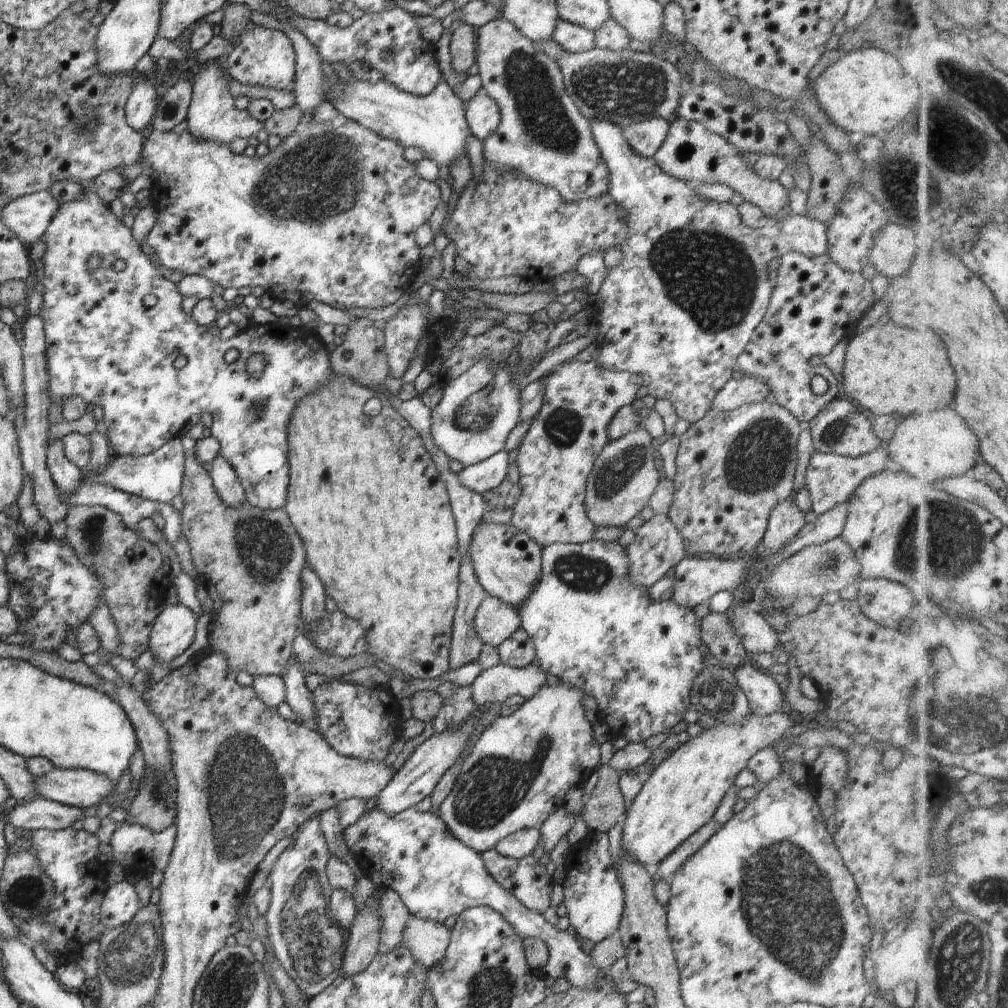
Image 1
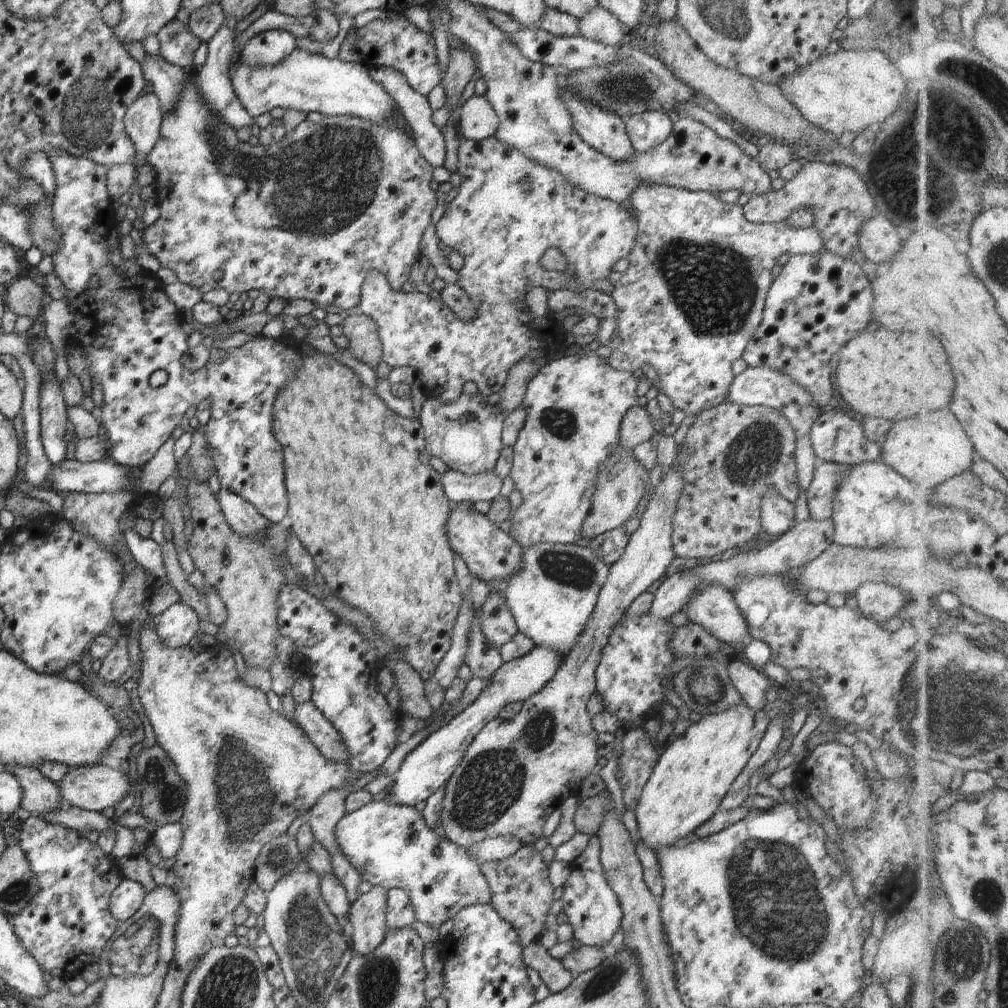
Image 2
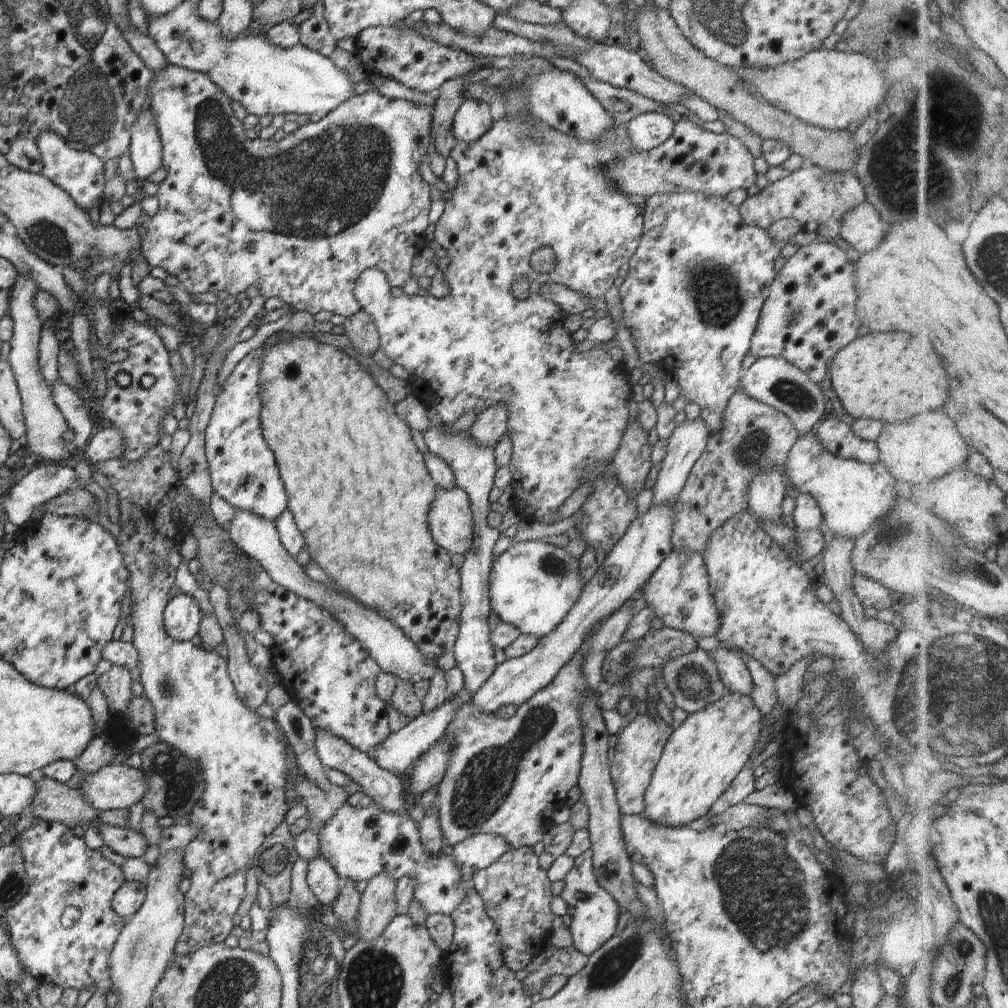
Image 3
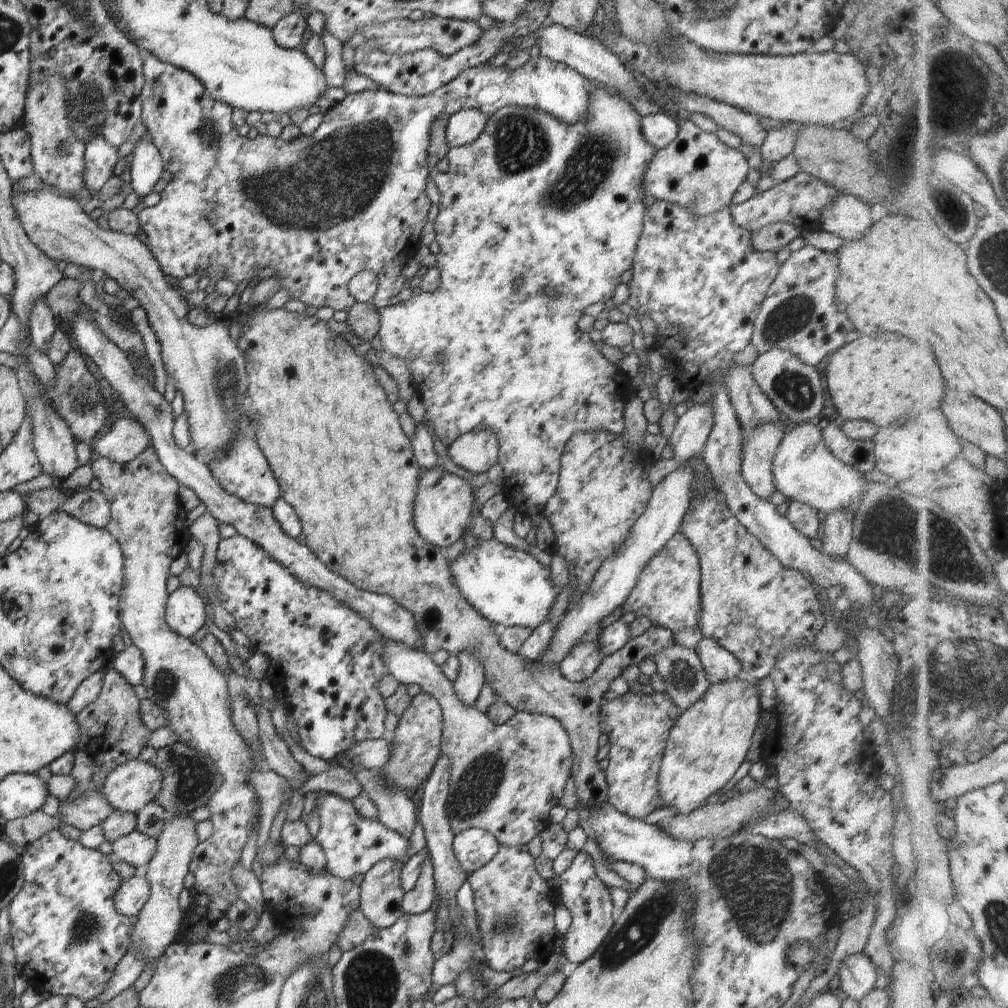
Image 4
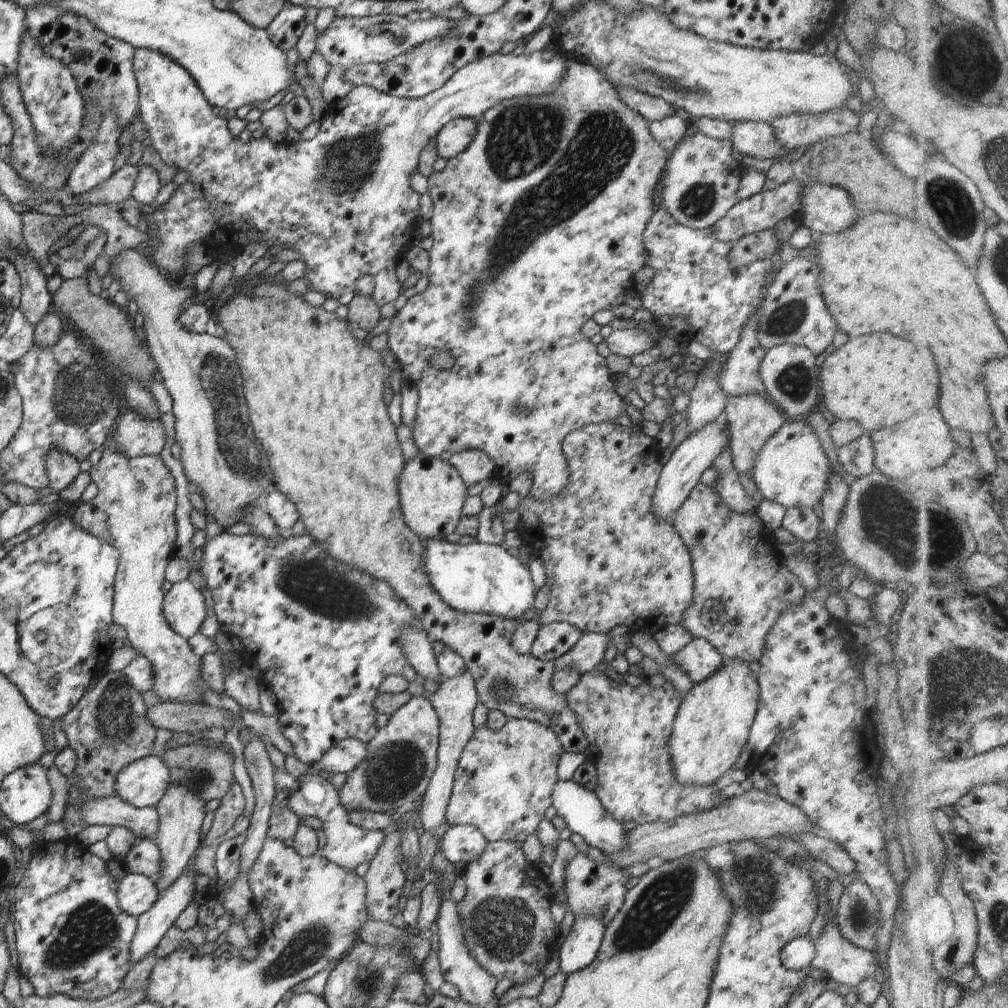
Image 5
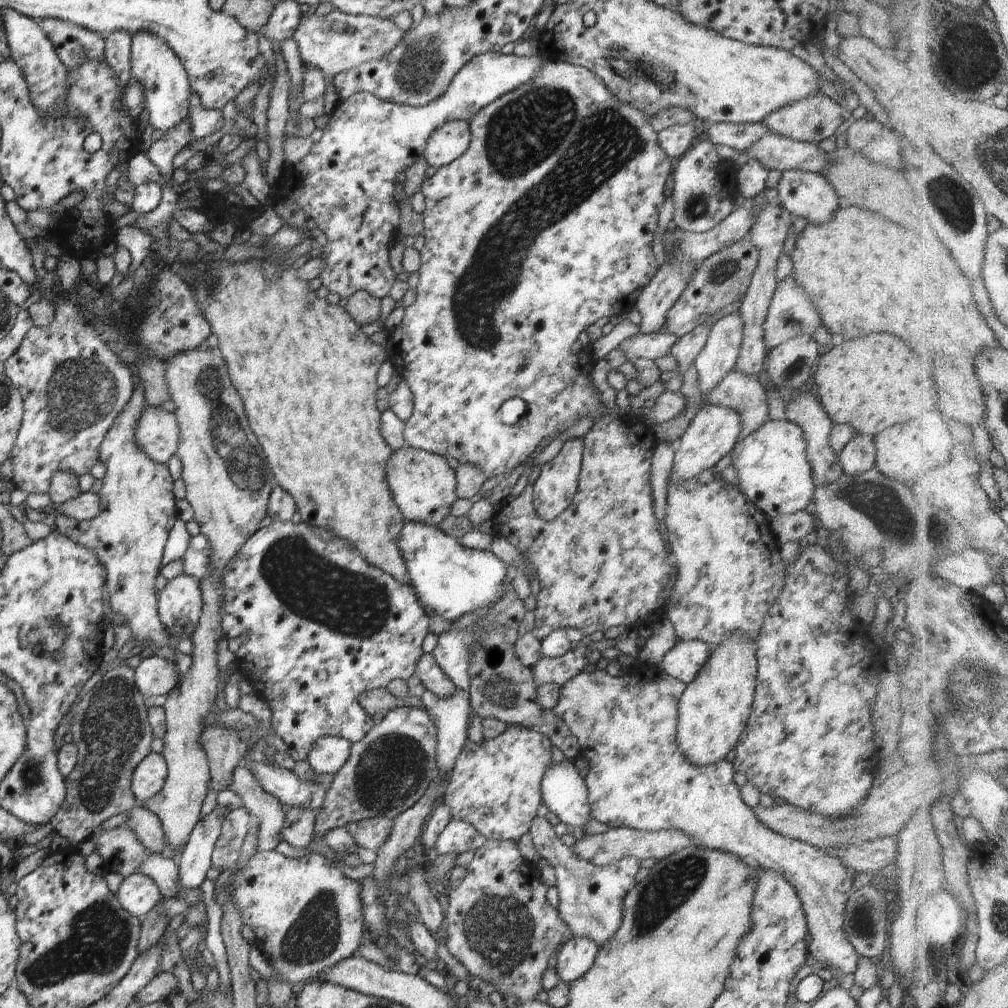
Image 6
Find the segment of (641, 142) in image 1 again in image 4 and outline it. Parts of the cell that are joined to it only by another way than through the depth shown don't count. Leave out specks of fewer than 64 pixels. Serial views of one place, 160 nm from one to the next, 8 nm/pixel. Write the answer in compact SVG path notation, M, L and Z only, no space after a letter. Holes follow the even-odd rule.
M662 110L640 118L640 132L655 150L665 148L678 135L678 124Z

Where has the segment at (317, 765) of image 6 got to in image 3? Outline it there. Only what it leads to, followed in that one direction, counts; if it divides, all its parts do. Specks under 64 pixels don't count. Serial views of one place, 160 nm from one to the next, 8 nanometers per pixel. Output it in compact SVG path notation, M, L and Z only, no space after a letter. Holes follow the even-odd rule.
M462 689L452 700L448 700L444 705L434 709L432 712L418 715L416 718L404 726L398 732L390 733L382 744L375 748L375 761L380 768L390 771L392 774L400 775L416 758L419 758L426 751L435 745L435 743L444 734L445 726L453 717L453 712L466 701L470 701L472 693L469 690Z

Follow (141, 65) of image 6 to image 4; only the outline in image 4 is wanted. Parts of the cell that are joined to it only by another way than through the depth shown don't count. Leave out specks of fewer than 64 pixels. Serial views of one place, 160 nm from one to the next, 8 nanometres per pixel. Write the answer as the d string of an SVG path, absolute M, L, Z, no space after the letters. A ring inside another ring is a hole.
M140 49L140 55L142 56L145 80L141 91L143 112L139 126L141 130L150 134L152 142L156 144L164 163L163 169L174 175L174 179L168 182L162 191L160 202L154 207L139 208L137 213L142 238L156 258L162 273L176 281L199 273L205 281L204 274L207 272L205 282L214 281L217 283L226 279L238 285L245 279L251 280L250 278L258 277L260 270L272 266L276 271L272 278L274 276L280 278L281 288L287 290L289 298L298 299L314 310L330 307L334 312L348 312L355 304L355 299L348 293L350 280L364 270L374 272L377 275L378 284L386 296L386 307L391 306L390 300L394 296L398 296L404 289L404 284L408 280L402 276L402 270L409 260L418 254L419 248L422 246L420 232L429 220L428 214L432 206L425 189L430 172L427 151L434 120L440 119L440 116L453 116L457 111L466 108L474 108L490 116L505 106L542 110L544 114L550 114L564 124L576 124L576 122L584 120L584 116L590 114L590 98L588 98L585 77L566 64L549 60L540 55L536 58L530 57L527 64L524 64L522 68L514 68L514 70L508 70L504 67L494 68L489 63L470 68L449 84L422 97L393 94L383 89L348 94L344 100L335 103L329 110L323 111L324 121L311 136L299 135L291 142L285 142L280 137L272 138L268 135L258 135L254 140L250 140L240 136L238 128L232 124L232 106L211 98L208 94L208 88L205 88L204 84L196 79L196 76L163 62L145 49Z

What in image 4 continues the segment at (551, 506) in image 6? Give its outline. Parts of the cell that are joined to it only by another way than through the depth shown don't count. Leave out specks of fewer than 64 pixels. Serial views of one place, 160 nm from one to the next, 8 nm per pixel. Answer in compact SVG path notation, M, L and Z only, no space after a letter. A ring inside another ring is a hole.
M586 80L586 86L588 89L588 98L590 98L590 114L588 116L584 116L584 120L580 120L580 122L576 122L576 124L564 124L564 122L560 122L560 120L556 120L554 116L550 116L550 114L544 114L542 110L530 110L530 108L520 108L520 107L510 107L505 106L504 108L500 108L496 113L493 113L488 117L488 122L486 122L486 128L484 132L480 134L480 137L473 141L471 144L465 146L458 146L449 150L446 156L446 160L450 163L450 170L448 172L440 172L438 168L432 168L429 172L429 177L434 184L438 187L440 193L440 203L438 216L436 216L436 220L434 221L434 229L436 231L436 241L440 245L440 252L435 255L437 264L435 268L440 270L440 287L431 293L422 293L419 296L412 295L410 300L406 300L406 302L401 301L396 306L388 306L377 309L378 315L380 316L380 331L378 332L378 338L382 342L382 348L388 354L392 356L396 356L396 358L400 358L400 360L404 360L407 364L407 368L410 370L410 375L412 376L412 381L416 384L416 388L418 388L418 392L420 392L421 402L424 408L426 408L425 412L425 421L428 422L428 426L434 426L434 434L440 438L440 444L445 446L446 448L456 440L456 438L460 438L462 434L466 434L466 432L480 432L480 428L482 430L490 430L490 432L494 432L496 434L496 440L499 443L499 456L497 463L500 464L500 468L504 470L504 475L512 474L510 478L506 478L503 480L502 485L502 493L512 502L518 502L518 504L524 504L524 506L536 507L541 509L544 507L544 504L548 503L548 500L556 494L556 490L559 487L560 482L560 466L561 466L561 457L564 452L564 446L568 444L568 440L571 440L574 434L580 434L580 432L610 432L614 434L621 434L624 432L624 410L626 409L627 400L630 397L630 394L633 391L633 386L631 382L626 376L622 373L620 369L617 368L616 365L612 364L612 362L608 362L604 356L601 356L601 353L596 348L593 341L590 339L590 336L586 333L581 332L577 329L577 323L580 318L583 316L584 310L586 310L587 306L592 306L597 302L605 303L606 300L609 300L615 293L616 286L620 283L620 276L622 276L623 272L633 267L633 259L636 253L637 244L639 242L640 236L642 236L643 232L643 219L645 216L645 207L642 203L642 199L644 197L644 192L642 191L642 180L644 180L644 172L646 172L646 166L648 166L648 162L650 158L654 156L655 149L652 148L646 140L644 140L644 136L640 132L640 118L641 116L638 112L633 108L633 106L622 98L618 96L612 96L612 94L608 94L606 90L602 88L591 88L590 82ZM516 280L522 280L522 284L514 290L514 284L516 284ZM546 290L556 290L556 292L560 292L558 296L546 296L546 294L542 294L542 292L546 292ZM438 358L442 358L444 362L438 362Z

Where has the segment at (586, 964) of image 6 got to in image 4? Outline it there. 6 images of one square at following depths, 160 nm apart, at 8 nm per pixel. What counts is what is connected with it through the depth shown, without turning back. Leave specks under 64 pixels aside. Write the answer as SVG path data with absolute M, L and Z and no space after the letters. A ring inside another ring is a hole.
M581 851L577 852L570 868L560 874L560 888L555 894L559 898L559 905L565 907L571 915L571 926L565 935L563 954L567 961L582 964L600 949L600 944L615 924L611 889L598 878L589 854Z

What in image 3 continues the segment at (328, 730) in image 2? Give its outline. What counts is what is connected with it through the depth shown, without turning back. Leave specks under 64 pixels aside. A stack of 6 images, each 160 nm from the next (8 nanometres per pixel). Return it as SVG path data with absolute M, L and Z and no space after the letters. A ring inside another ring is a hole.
M316 730L315 747L318 758L324 767L328 767L346 774L352 781L357 782L366 796L369 796L382 810L389 813L409 812L404 801L404 784L398 775L392 774L386 769L380 768L374 759L371 759L365 752L354 748L344 739L334 736L328 731Z

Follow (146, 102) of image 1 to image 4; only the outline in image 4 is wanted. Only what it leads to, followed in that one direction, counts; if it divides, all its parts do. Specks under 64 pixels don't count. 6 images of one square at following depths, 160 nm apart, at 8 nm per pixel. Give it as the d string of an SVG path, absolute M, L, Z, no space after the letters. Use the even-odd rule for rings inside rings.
M139 130L137 137L137 144L132 152L132 166L131 166L131 184L134 192L138 195L140 200L152 193L154 186L162 177L163 161L156 148L156 144L152 142L150 136L145 136L145 130Z

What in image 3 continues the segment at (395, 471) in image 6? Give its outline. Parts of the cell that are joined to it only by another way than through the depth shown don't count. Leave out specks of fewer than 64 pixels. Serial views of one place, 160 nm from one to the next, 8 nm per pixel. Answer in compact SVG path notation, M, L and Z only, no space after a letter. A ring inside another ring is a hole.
M462 488L436 489L427 523L432 538L451 555L464 554L471 547L473 514Z

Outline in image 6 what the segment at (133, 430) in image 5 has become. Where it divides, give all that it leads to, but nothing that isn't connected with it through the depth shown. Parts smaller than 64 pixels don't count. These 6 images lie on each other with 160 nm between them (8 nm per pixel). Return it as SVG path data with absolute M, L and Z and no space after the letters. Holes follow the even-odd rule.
M146 406L137 422L135 439L140 448L156 462L167 464L172 455L177 454L180 444L180 429L175 414L170 414L160 407Z

